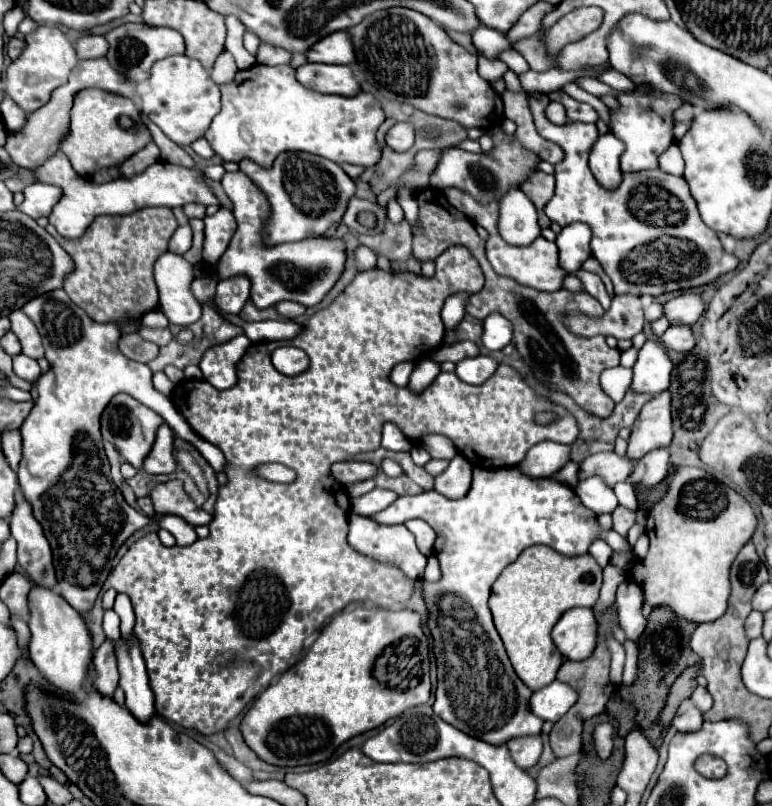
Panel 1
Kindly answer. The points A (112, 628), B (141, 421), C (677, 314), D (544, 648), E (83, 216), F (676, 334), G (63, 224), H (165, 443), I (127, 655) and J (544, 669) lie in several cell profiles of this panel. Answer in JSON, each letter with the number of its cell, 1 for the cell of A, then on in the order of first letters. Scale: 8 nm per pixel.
{"A":1,"B":2,"C":3,"D":4,"E":5,"F":6,"G":5,"H":7,"I":8,"J":4}

